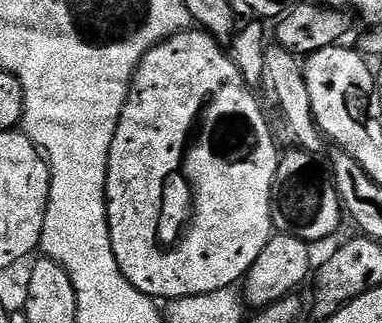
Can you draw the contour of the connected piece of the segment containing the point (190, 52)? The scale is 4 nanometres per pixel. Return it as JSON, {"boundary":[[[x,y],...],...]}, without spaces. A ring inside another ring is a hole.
{"boundary":[[[201,28],[182,30],[180,34],[163,40],[158,46],[146,52],[143,60],[137,65],[133,83],[129,86],[125,107],[115,128],[115,136],[111,140],[107,160],[105,207],[109,217],[109,235],[115,260],[119,260],[119,268],[123,276],[127,276],[127,280],[131,280],[131,284],[135,284],[135,288],[139,288],[139,292],[143,292],[149,298],[170,300],[203,296],[207,293],[219,292],[221,289],[236,287],[249,273],[255,260],[259,260],[259,252],[263,252],[263,248],[273,237],[275,233],[273,184],[277,180],[279,149],[277,150],[277,142],[273,139],[273,130],[269,127],[269,122],[265,119],[265,114],[252,93],[256,94],[239,72],[239,68],[235,68],[232,58],[223,49],[222,43],[212,33]]]}

